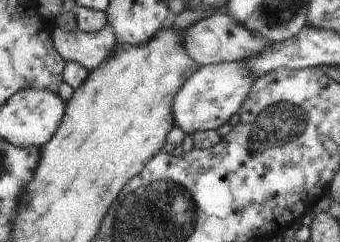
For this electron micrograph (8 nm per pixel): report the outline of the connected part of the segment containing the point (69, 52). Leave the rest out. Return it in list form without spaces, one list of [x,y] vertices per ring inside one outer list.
[[[108,24],[102,32],[84,31],[67,32],[55,27],[52,31],[57,49],[66,60],[79,62],[90,71],[100,68],[113,52],[120,46],[116,30]]]

